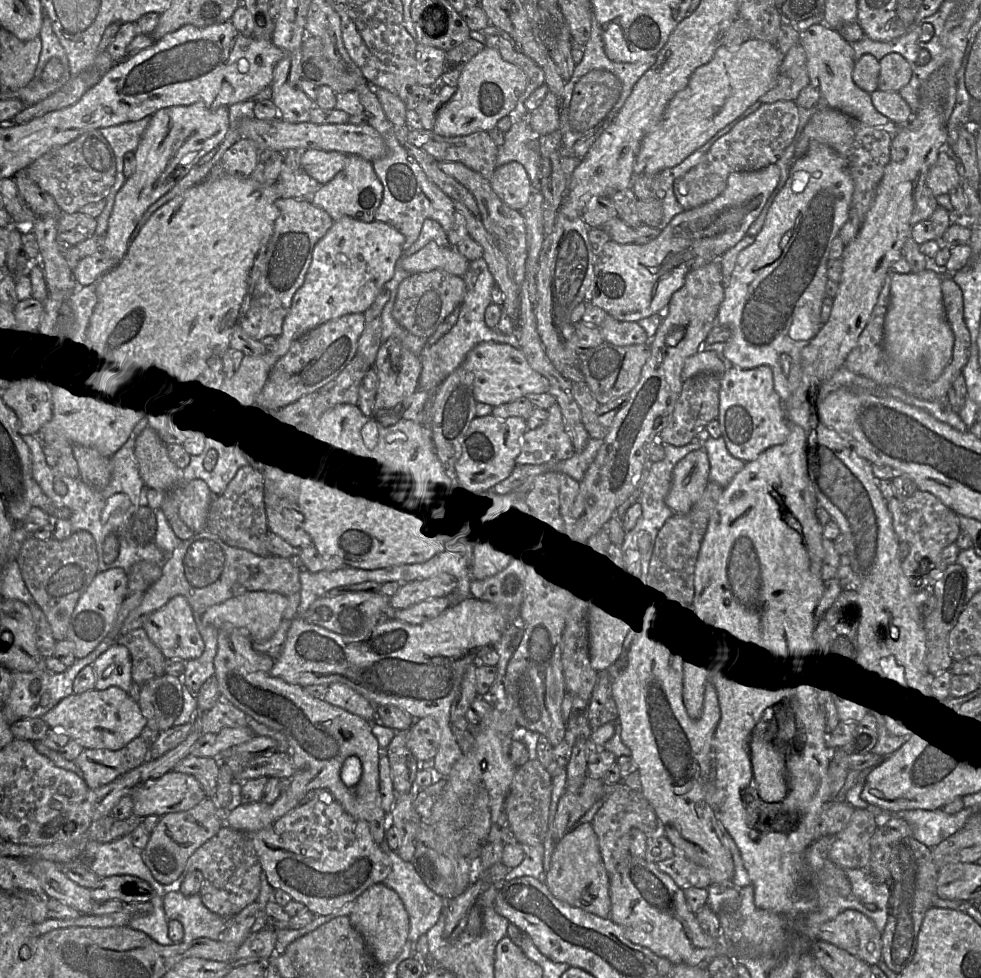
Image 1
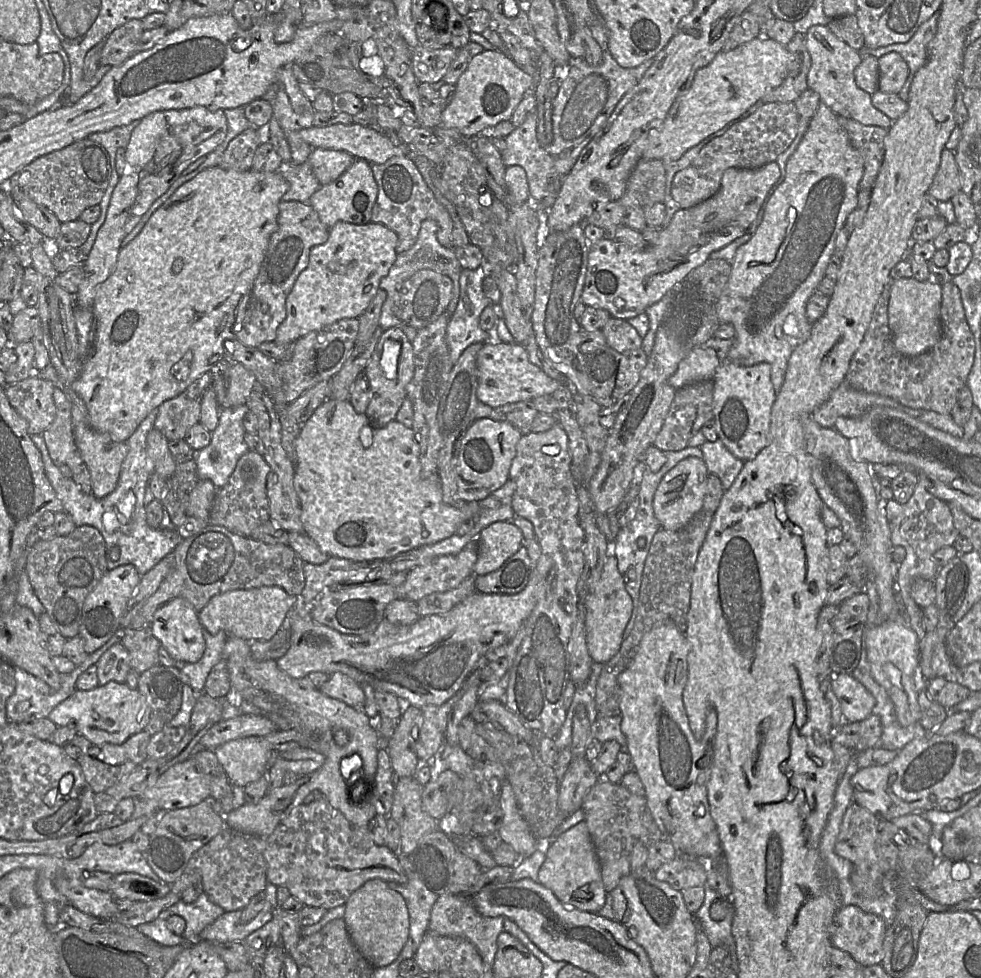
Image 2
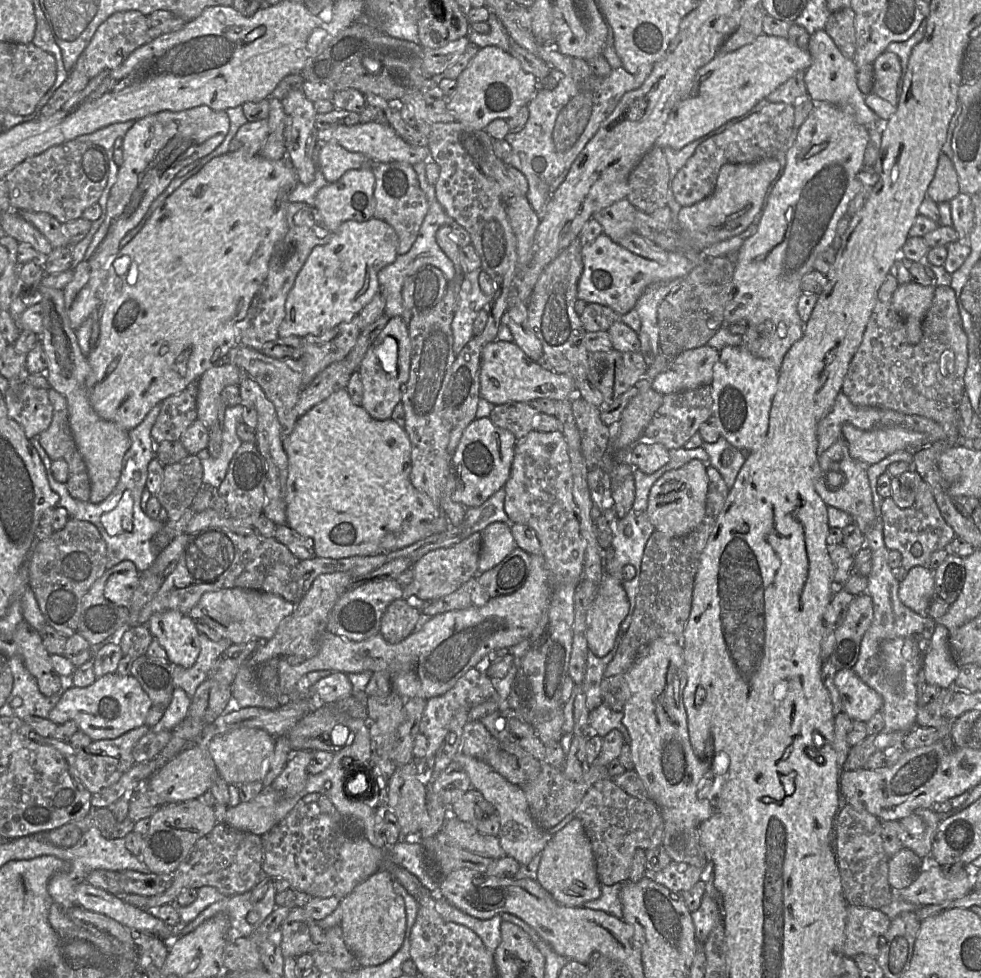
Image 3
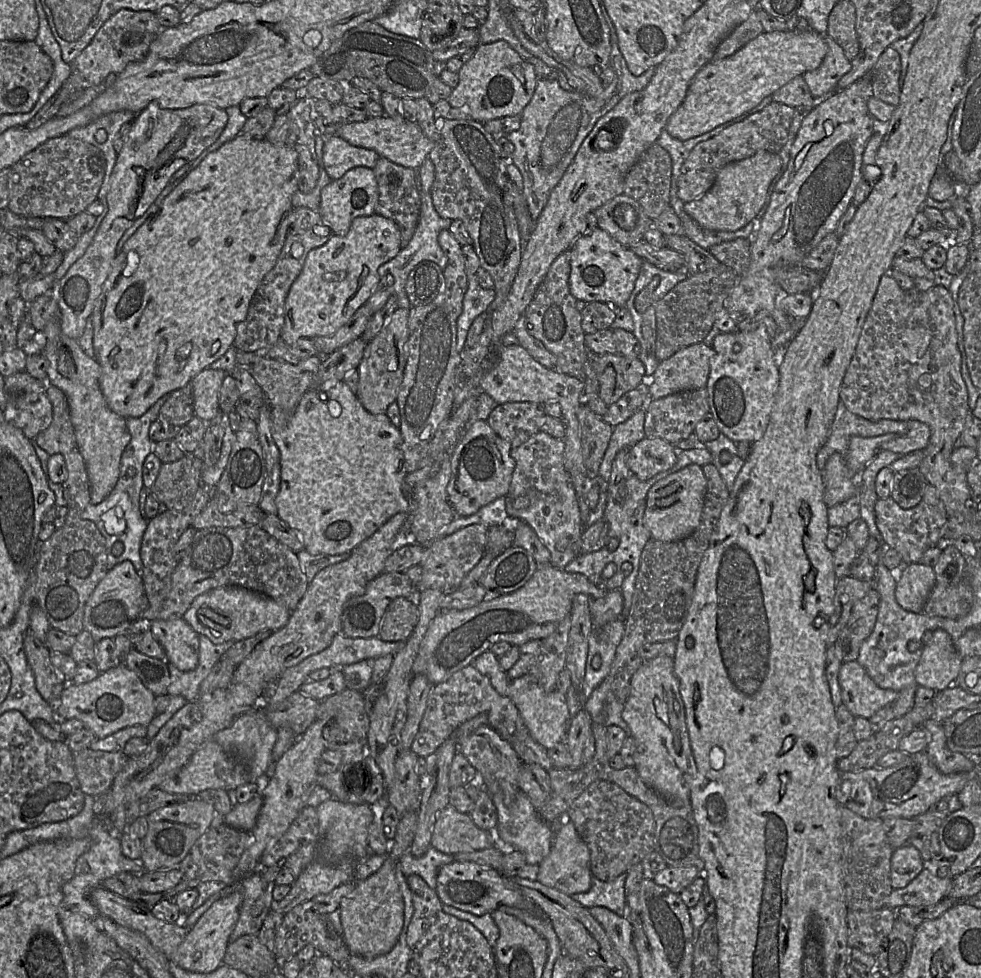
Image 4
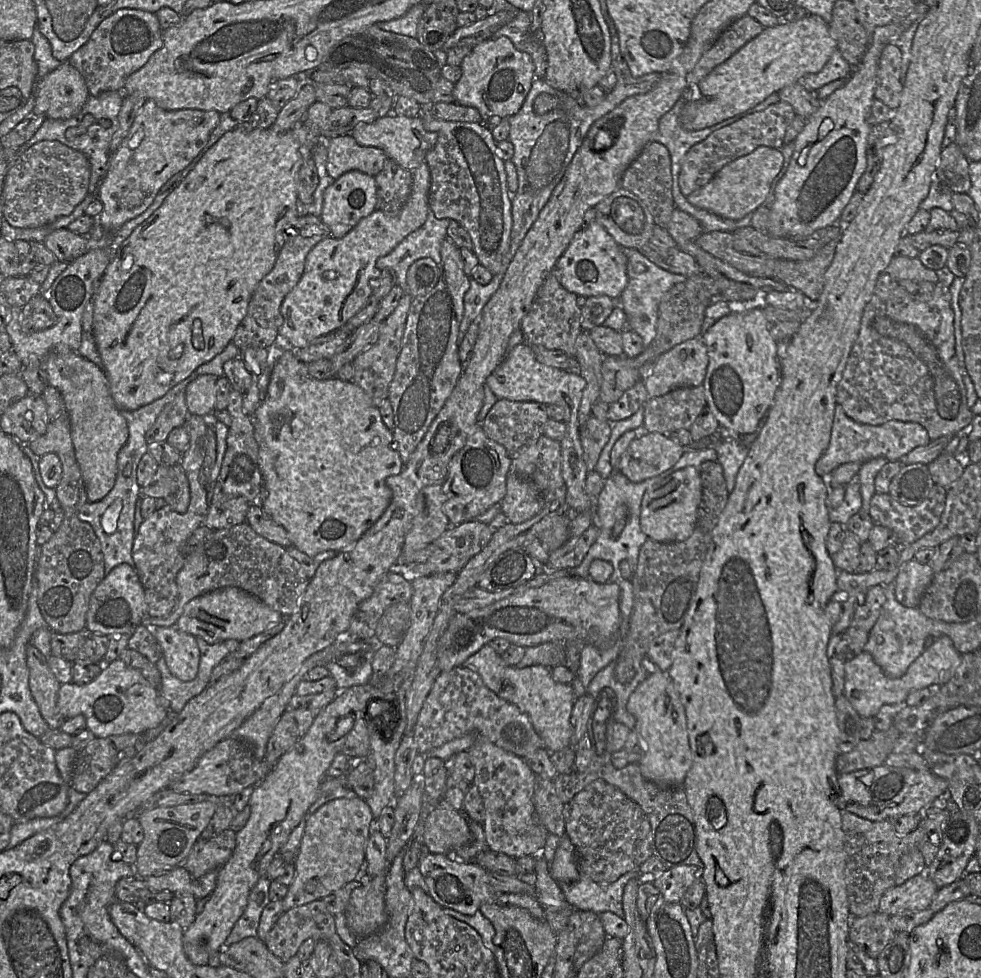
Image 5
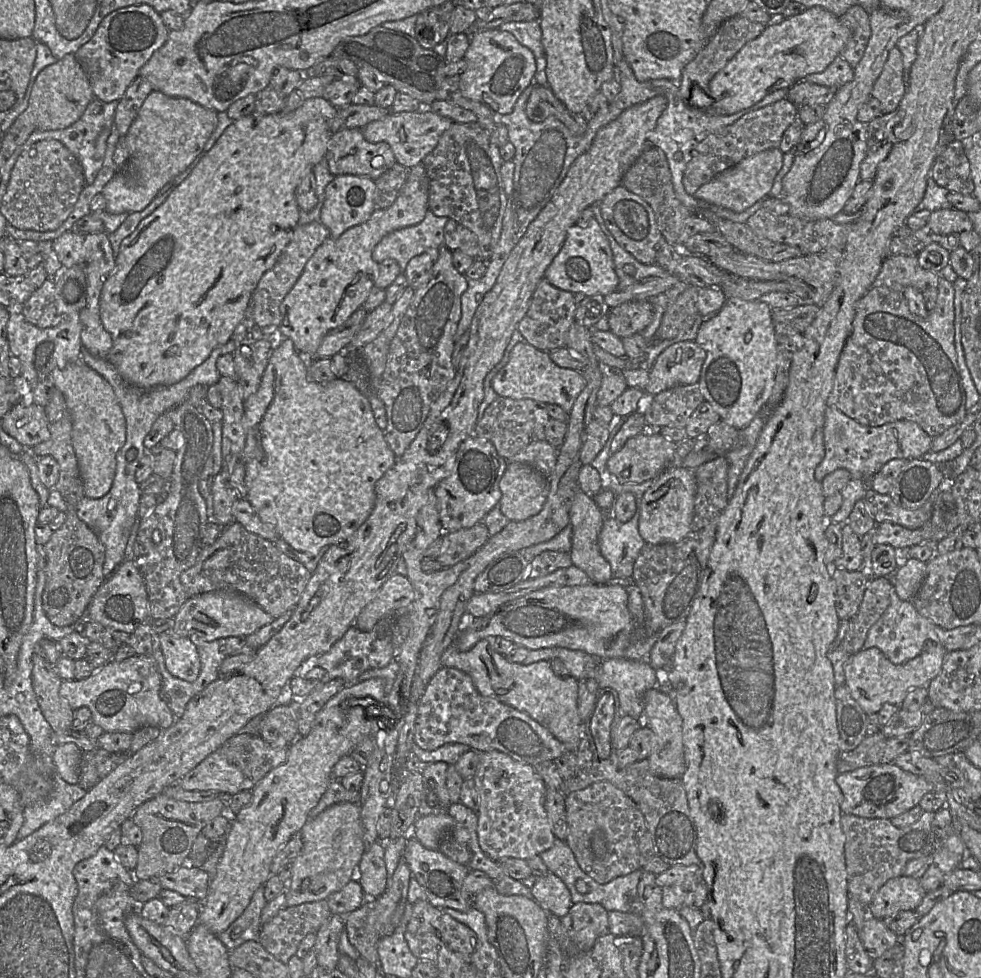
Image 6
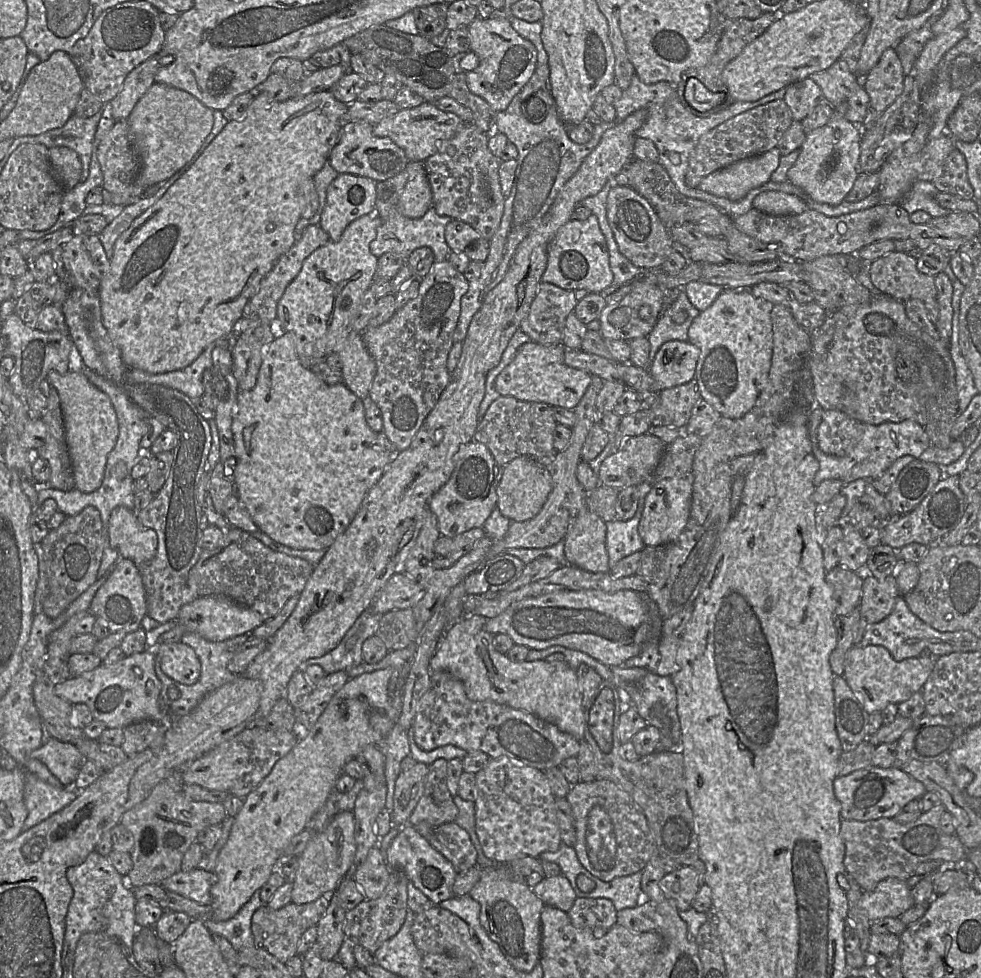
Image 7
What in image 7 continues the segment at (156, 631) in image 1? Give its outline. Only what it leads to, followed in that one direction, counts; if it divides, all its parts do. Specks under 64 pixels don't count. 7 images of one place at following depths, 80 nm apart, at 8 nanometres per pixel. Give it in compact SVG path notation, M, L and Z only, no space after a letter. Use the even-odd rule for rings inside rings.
M183 640L159 642L154 653L160 660L163 672L171 679L185 685L192 685L198 681L201 662L195 650Z

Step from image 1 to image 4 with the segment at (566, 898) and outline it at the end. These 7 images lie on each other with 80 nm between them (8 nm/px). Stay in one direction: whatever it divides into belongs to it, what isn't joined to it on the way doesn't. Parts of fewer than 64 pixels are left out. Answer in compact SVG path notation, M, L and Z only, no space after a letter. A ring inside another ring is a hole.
M564 820L563 824L554 831L550 852L539 864L537 880L569 896L587 892L591 888L593 878L590 869L590 850L587 844L570 820Z

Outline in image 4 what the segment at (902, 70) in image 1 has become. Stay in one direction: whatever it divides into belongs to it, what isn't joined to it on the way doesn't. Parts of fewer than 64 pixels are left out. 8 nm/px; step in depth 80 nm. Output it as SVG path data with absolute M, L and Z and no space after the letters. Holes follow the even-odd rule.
M888 46L870 71L872 96L896 107L900 100L899 76L901 61L899 53Z

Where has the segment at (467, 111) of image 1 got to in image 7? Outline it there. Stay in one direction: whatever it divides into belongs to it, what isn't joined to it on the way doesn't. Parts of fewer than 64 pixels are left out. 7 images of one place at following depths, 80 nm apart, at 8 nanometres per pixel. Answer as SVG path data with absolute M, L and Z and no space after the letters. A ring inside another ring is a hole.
M477 17L467 28L470 35L469 49L478 57L476 68L466 72L467 86L473 94L484 99L495 112L504 111L535 73L536 48L514 30L509 17Z

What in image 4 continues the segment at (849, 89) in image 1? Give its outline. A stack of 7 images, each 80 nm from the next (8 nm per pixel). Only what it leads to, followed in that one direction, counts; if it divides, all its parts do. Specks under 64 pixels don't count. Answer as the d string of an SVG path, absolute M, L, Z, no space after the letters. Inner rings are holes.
M827 34L822 36L827 44L827 53L822 63L802 75L816 100L836 92L839 79L851 69L851 61L845 57L843 49Z

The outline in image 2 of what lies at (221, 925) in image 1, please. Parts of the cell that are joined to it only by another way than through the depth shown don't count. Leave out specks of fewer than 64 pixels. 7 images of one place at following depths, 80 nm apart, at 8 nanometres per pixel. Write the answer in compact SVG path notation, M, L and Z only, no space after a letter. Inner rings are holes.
M203 892L193 903L184 903L180 899L168 909L163 910L159 916L164 920L170 915L182 917L185 921L185 930L182 934L184 942L192 944L200 940L199 934L223 913L224 910Z

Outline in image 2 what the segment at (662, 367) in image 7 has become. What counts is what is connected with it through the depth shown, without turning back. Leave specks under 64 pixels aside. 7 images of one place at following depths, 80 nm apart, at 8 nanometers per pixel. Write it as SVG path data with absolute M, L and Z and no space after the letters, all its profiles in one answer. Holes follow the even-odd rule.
M691 347L668 383L677 390L692 383L713 380L719 365L720 359L713 348Z

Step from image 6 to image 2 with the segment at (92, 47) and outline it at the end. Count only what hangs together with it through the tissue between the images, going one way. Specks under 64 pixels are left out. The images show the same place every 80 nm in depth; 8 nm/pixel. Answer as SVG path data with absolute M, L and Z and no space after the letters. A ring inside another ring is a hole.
M132 19L114 29L104 40L99 66L119 66L137 52L144 30L141 20Z

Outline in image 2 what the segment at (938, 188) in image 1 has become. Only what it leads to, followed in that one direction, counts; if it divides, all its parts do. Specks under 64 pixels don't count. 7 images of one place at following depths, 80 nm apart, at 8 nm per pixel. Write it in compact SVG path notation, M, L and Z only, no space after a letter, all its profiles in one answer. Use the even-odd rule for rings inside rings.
M944 148L928 194L938 201L949 201L960 191L961 174L955 161L955 153Z

